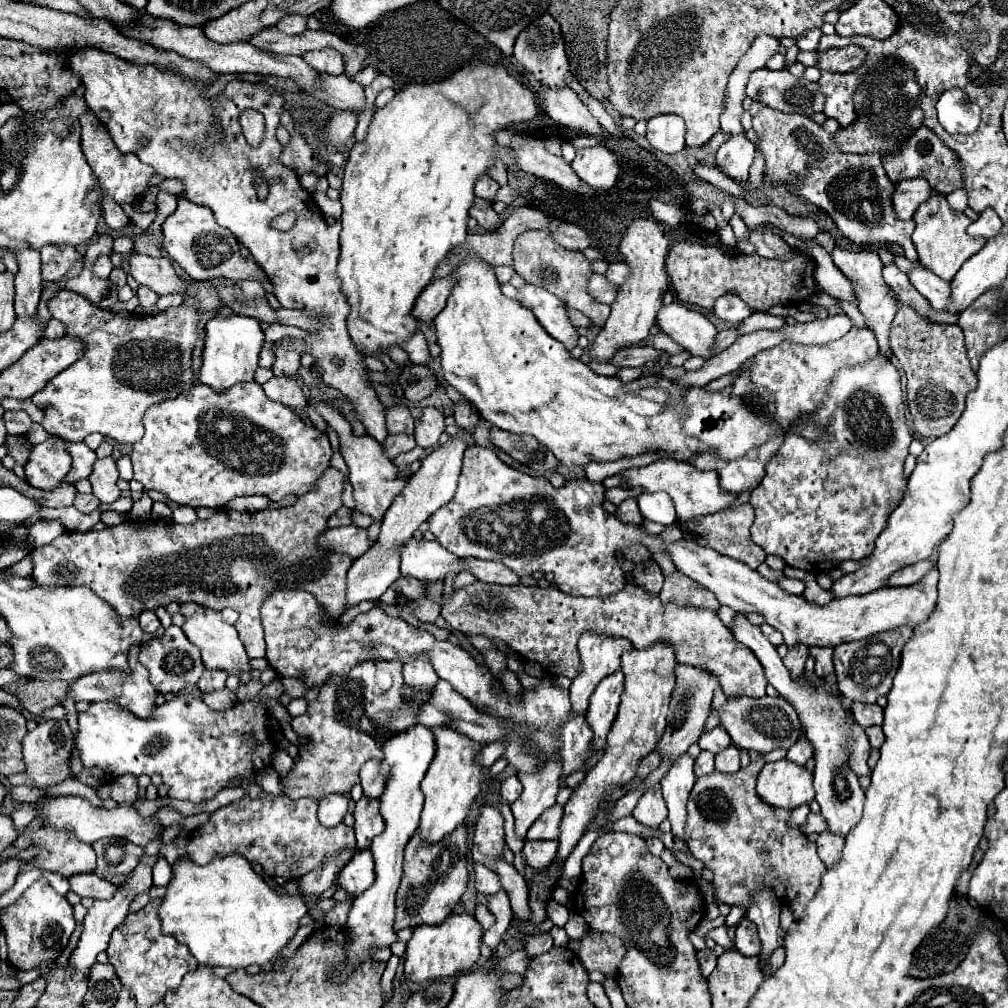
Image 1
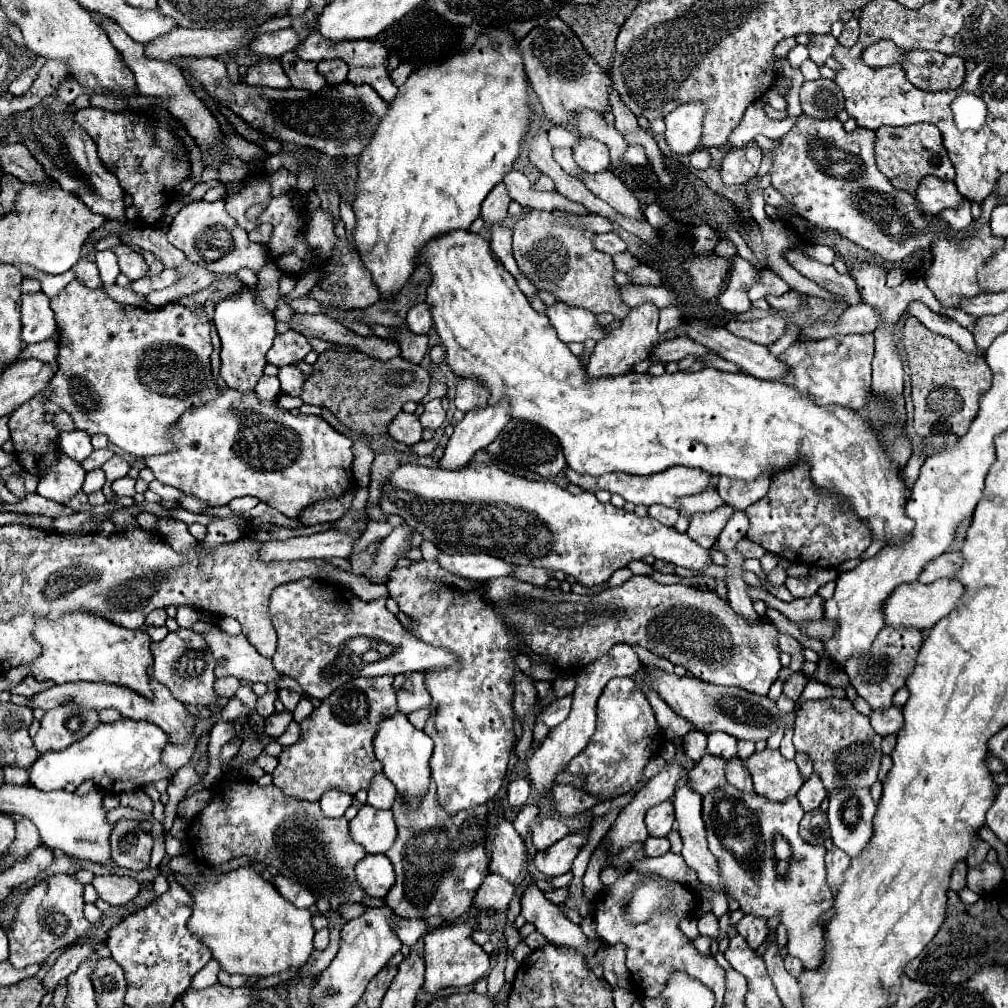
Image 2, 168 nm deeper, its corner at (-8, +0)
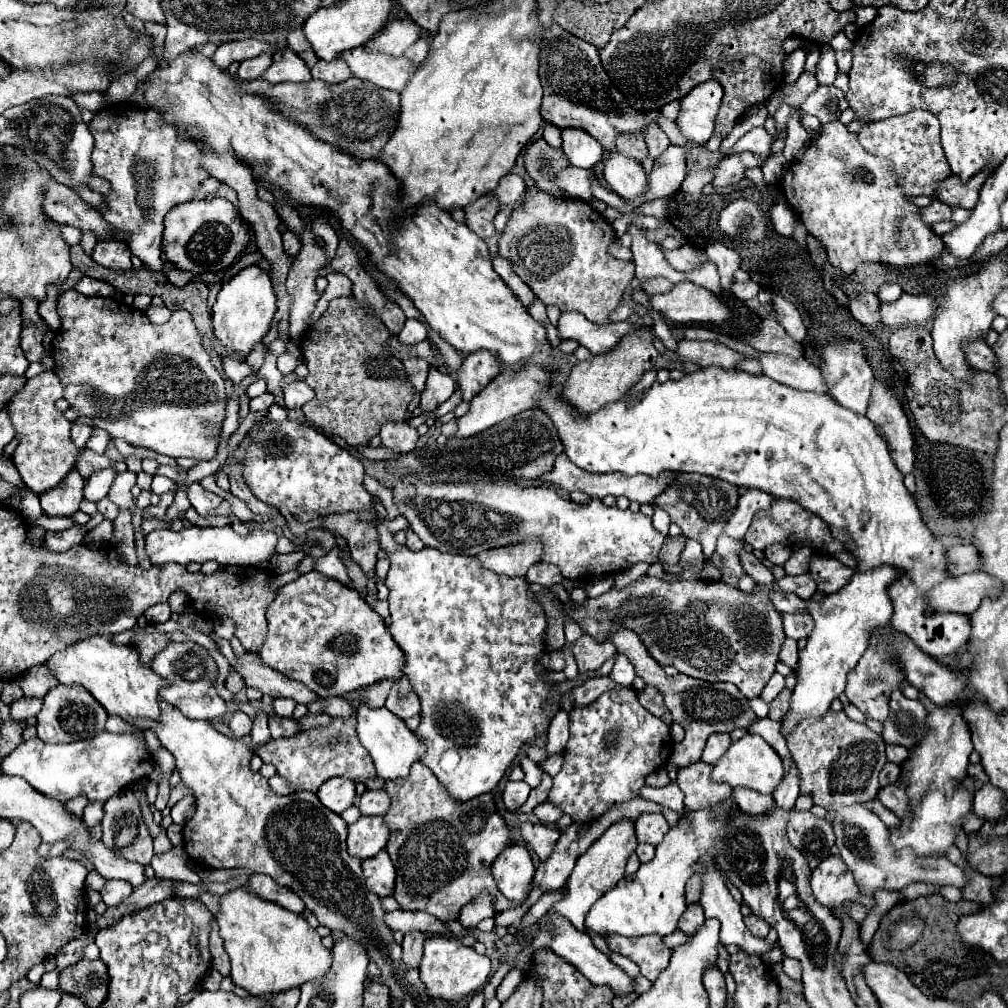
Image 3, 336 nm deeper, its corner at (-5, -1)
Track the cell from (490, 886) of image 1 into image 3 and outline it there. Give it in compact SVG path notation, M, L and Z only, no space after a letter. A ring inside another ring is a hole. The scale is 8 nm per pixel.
M480 893L474 897L470 903L466 903L460 911L458 921L464 927L476 927L482 919L486 917L496 917L496 907L494 907L494 897L490 893Z

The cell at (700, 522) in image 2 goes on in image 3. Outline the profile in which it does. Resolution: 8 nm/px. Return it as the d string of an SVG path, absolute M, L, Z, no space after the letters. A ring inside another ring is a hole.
M688 539L686 541L686 547L680 555L680 563L686 563L686 561L704 561L704 555L702 555L702 547L698 545L696 539Z

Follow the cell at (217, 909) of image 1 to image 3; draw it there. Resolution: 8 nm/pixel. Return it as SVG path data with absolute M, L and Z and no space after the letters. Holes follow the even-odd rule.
M238 887L220 897L220 909L216 913L216 921L220 927L220 937L224 939L224 949L232 963L232 981L246 989L250 995L262 993L278 993L292 987L300 987L306 981L318 979L330 967L332 953L320 943L320 935L306 923L302 915L296 915L272 901L262 901L256 893L246 887Z

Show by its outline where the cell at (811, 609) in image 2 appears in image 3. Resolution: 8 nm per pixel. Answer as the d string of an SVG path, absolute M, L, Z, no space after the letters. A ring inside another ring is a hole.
M808 611L782 613L782 621L784 621L786 637L792 637L796 641L802 639L802 637L810 637L810 633L814 629L814 619L810 617Z

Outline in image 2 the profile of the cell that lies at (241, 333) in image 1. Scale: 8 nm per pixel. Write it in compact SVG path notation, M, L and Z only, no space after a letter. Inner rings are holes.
M247 286L241 292L223 298L215 306L215 326L221 338L221 376L229 388L239 392L251 392L265 368L265 354L273 346L275 318L273 314L255 302L255 288Z

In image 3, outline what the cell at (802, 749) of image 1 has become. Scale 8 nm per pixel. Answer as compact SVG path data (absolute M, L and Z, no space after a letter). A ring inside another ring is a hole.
M792 765L786 777L782 779L782 783L778 785L778 789L772 793L772 797L784 809L792 809L798 795L800 795L800 775L798 775L798 767Z

